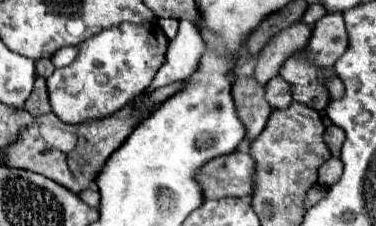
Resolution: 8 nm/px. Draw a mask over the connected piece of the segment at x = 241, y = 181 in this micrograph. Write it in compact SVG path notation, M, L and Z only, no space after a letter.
M234 152L206 164L206 170L202 170L202 178L198 178L198 182L202 182L206 198L242 198L252 196L254 176L254 158L250 154Z

